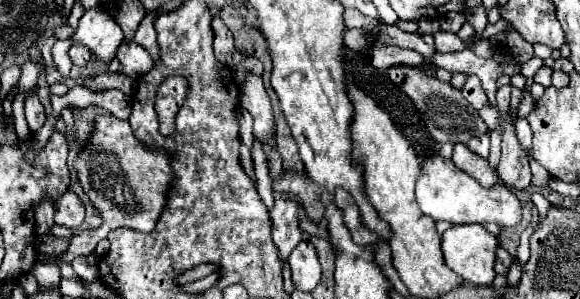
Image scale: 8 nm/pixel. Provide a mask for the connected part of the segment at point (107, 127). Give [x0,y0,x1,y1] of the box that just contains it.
[43,116,175,266]

